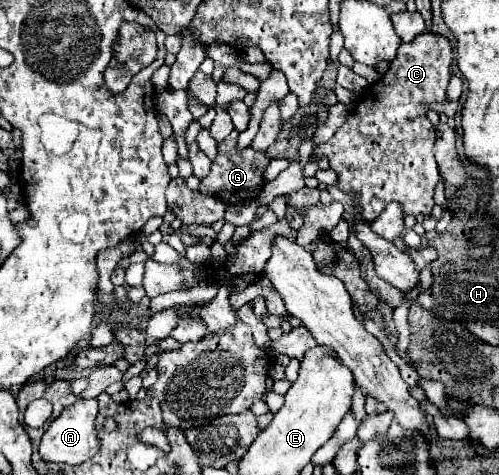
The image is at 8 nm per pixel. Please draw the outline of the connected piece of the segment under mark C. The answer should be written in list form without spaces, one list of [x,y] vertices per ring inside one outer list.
[[[426,31],[410,43],[402,43],[386,75],[360,97],[332,139],[314,149],[312,159],[326,157],[330,161],[330,167],[340,175],[340,191],[356,197],[360,219],[366,223],[376,219],[392,201],[400,203],[404,215],[430,215],[434,185],[440,175],[434,161],[436,129],[426,117],[426,109],[430,103],[446,101],[450,65],[452,47],[442,35]]]

